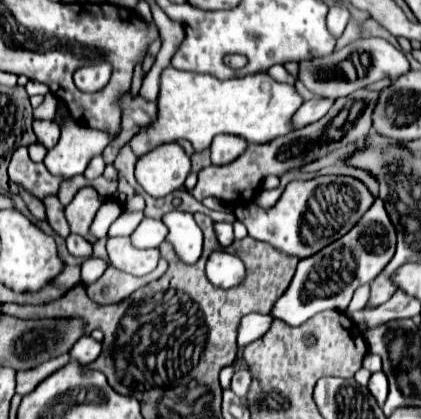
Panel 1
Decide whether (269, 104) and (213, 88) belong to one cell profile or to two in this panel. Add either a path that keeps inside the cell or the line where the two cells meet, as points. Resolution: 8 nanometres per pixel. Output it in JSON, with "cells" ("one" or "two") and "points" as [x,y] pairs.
{"cells":"one","points":[[272,108]]}

